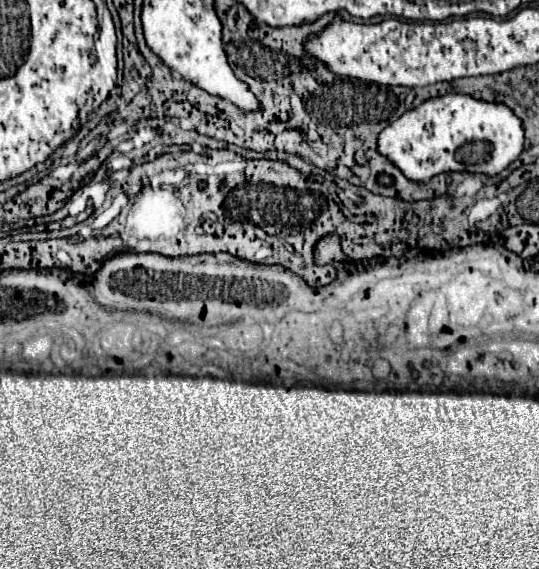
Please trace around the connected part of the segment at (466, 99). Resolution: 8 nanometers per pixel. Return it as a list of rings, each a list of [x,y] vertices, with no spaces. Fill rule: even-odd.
[[[463,93],[431,97],[419,107],[405,111],[377,135],[379,155],[391,161],[409,181],[421,185],[429,183],[429,179],[439,173],[456,171],[495,177],[521,155],[523,143],[523,123],[505,103],[489,103]],[[461,137],[465,137],[465,143],[459,147]],[[455,147],[459,149],[455,151]]]

